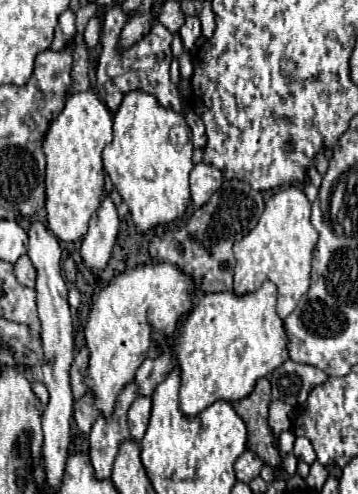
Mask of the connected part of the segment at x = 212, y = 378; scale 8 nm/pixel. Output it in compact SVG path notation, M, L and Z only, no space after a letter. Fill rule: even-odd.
M266 281L254 293L236 297L230 291L224 293L204 293L196 299L198 303L188 313L188 317L176 329L176 343L172 347L172 357L180 369L180 411L184 417L194 419L202 409L210 407L214 401L240 401L250 395L256 381L276 367L280 367L288 359L286 351L286 335L282 321L276 315L276 285Z

